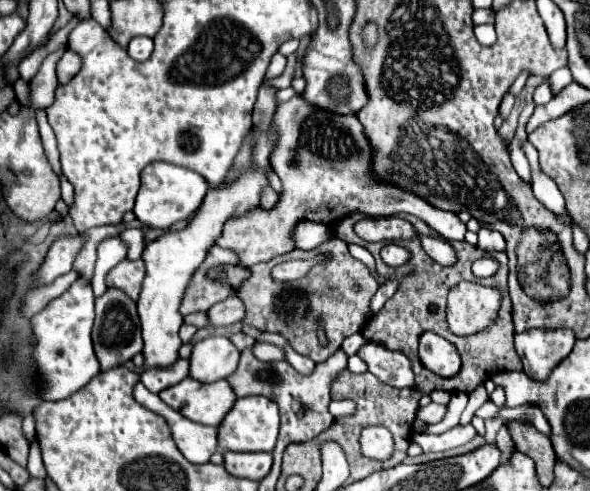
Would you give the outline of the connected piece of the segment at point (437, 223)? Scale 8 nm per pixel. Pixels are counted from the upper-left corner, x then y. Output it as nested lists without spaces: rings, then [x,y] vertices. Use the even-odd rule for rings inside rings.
[[[295,95],[293,99],[277,107],[277,133],[281,133],[281,137],[277,141],[277,149],[273,149],[273,171],[279,175],[283,183],[283,195],[279,197],[279,203],[271,211],[263,211],[261,207],[257,207],[253,209],[253,213],[249,213],[249,217],[241,217],[225,225],[225,235],[221,235],[221,241],[219,241],[221,247],[217,245],[209,251],[205,265],[201,265],[189,289],[185,291],[185,297],[179,309],[181,315],[207,311],[217,301],[233,295],[233,289],[225,279],[223,281],[221,277],[209,279],[207,273],[213,267],[231,267],[239,263],[243,267],[251,267],[255,263],[261,263],[291,251],[293,243],[289,243],[289,229],[297,225],[297,221],[315,221],[315,223],[333,225],[335,221],[339,221],[349,213],[363,211],[365,215],[371,215],[371,217],[365,217],[355,223],[355,233],[361,239],[397,241],[397,239],[413,237],[413,227],[405,219],[391,217],[391,215],[409,213],[423,219],[431,229],[435,229],[443,237],[443,239],[421,237],[421,245],[425,253],[441,265],[455,263],[455,250],[448,241],[463,239],[467,231],[465,223],[461,223],[461,219],[455,213],[441,211],[429,205],[425,199],[417,197],[415,193],[379,179],[373,171],[375,149],[369,137],[365,135],[365,129],[357,119],[357,115],[331,113],[327,109],[315,107],[303,95]]]

